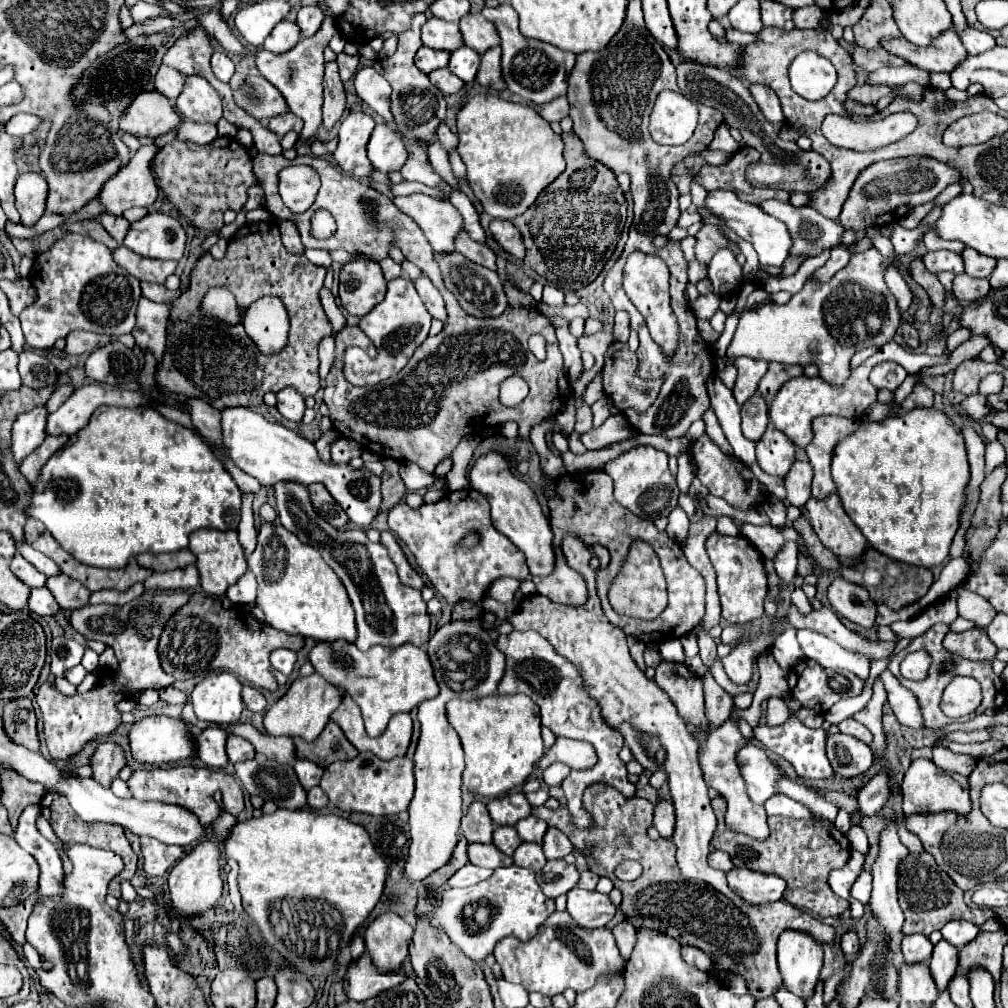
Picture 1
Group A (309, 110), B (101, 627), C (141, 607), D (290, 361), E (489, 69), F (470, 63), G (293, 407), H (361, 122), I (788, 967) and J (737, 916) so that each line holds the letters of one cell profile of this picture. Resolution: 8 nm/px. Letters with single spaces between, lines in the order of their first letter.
A
B C
D
E
F
G
H
I
J

